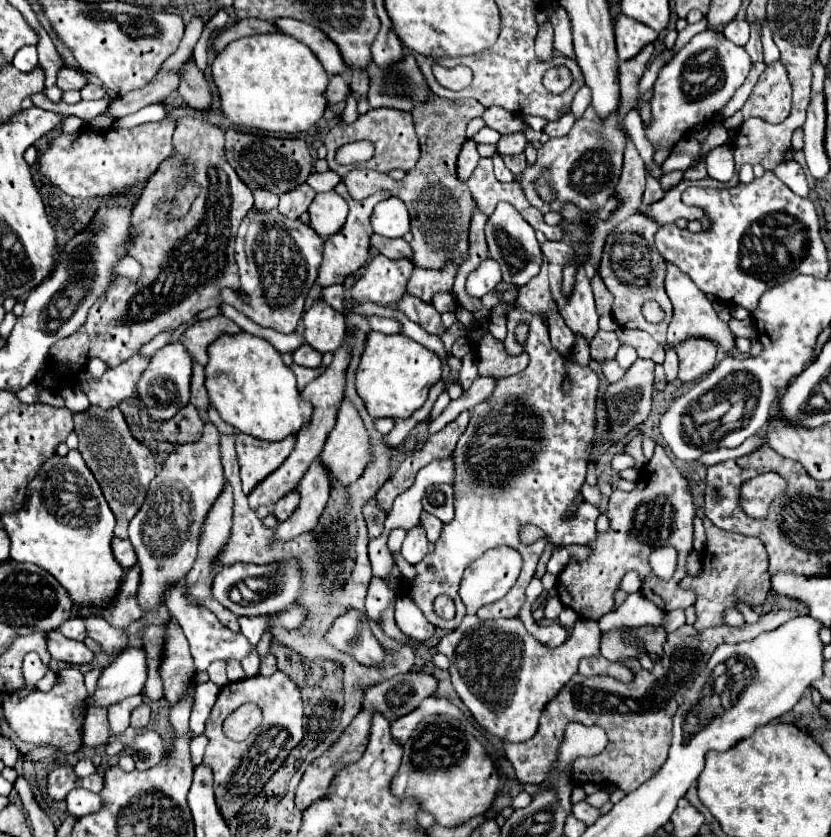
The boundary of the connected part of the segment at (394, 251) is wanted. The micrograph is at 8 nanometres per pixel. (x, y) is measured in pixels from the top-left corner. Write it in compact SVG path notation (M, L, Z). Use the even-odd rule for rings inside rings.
M373 233L369 241L371 241L371 247L375 247L379 253L383 253L389 259L399 259L399 257L411 259L411 247L403 239L389 239Z

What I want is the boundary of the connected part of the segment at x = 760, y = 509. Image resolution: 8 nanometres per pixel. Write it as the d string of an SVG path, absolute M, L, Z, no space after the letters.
M761 473L741 485L739 505L749 517L765 517L771 503L783 493L785 479L779 473Z

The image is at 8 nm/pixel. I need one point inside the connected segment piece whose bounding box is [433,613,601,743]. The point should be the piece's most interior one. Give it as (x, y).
(504, 675)

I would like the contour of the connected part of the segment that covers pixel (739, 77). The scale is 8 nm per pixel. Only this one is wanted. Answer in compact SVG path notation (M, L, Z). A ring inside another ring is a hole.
M703 31L695 35L671 61L663 65L653 85L651 121L643 123L645 137L655 151L671 149L697 125L709 125L713 117L727 105L735 91L747 79L751 59L739 45L729 43L721 31Z

